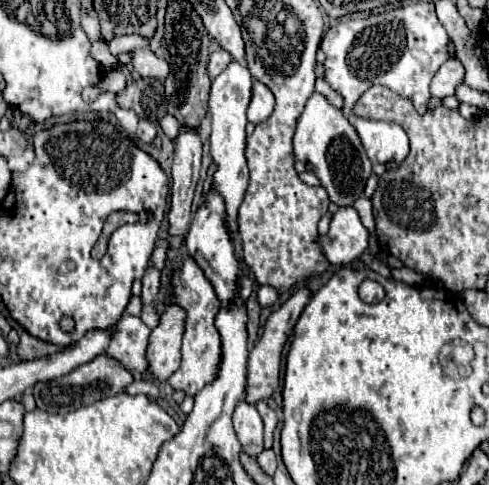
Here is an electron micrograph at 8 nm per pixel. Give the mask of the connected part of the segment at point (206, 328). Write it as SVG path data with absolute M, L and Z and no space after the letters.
M191 258L183 262L179 272L173 276L173 288L171 288L171 298L179 306L185 308L187 312L187 322L185 322L185 336L183 336L183 358L181 366L177 372L171 374L169 384L175 390L183 390L187 396L195 396L211 378L215 378L215 362L219 362L219 332L215 330L215 310L219 310L221 302L207 278L203 278L203 272Z

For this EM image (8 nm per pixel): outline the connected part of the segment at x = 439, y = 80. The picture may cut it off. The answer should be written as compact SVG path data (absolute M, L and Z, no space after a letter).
M449 58L439 72L435 74L433 82L431 82L431 94L437 98L445 98L445 96L453 96L455 88L463 82L465 78L465 68L457 58Z

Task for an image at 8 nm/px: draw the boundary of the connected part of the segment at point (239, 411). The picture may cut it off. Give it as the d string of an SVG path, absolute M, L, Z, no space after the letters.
M239 402L233 414L233 426L243 450L257 458L257 454L263 450L263 420L257 408L247 402Z

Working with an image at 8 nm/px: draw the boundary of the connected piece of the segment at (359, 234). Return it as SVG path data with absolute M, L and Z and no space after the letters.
M339 208L331 218L329 234L321 236L319 242L333 266L345 266L367 250L369 230L361 224L355 208Z

